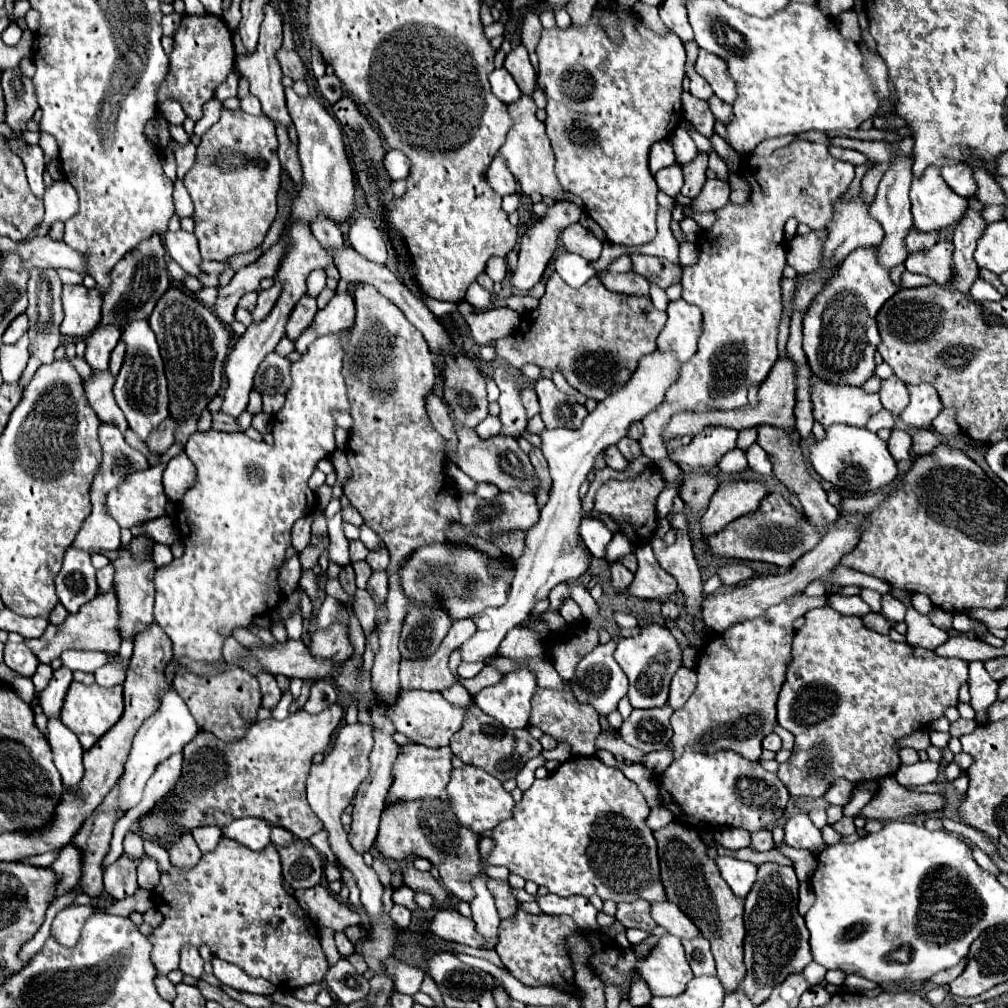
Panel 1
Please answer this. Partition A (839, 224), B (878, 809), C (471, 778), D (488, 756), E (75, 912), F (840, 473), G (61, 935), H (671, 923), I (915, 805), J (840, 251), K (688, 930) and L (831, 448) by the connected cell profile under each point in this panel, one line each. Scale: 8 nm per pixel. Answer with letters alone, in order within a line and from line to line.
A J
B I
C
D
E G
F L
H K

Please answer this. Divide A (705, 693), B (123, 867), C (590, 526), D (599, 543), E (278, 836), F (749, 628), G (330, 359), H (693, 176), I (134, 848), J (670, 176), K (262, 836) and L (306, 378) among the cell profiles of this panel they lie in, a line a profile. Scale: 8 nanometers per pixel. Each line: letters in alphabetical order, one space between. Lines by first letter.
A F
B
C D
E
G L
H
I
J
K

